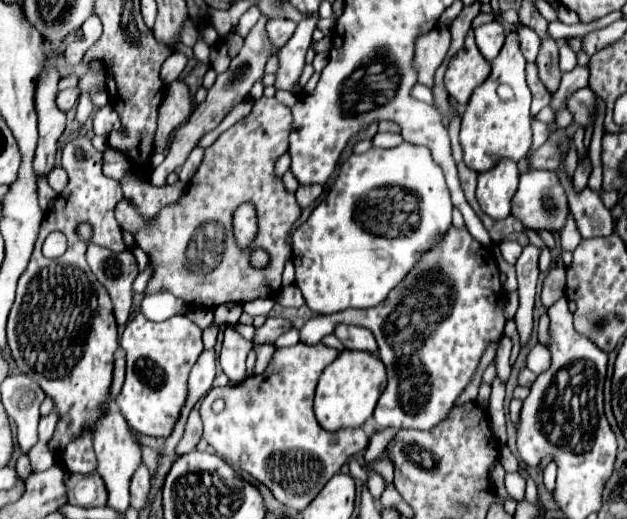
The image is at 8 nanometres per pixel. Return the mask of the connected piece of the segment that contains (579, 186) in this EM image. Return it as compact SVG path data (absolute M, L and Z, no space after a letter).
M588 156L578 162L578 167L573 175L573 183L577 191L581 191L587 185L591 171L592 165Z

